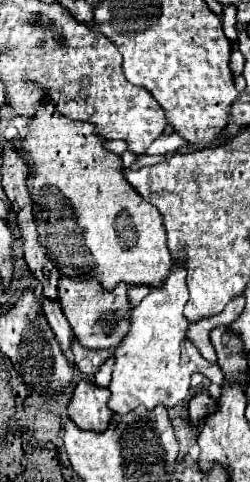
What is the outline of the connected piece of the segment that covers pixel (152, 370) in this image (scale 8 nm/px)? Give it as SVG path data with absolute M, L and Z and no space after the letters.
M175 261L163 287L153 287L151 293L133 309L131 331L115 349L113 379L109 383L109 407L115 413L125 415L139 405L145 405L147 409L153 409L155 405L177 405L189 395L189 379L195 371L203 373L211 383L225 383L219 365L207 363L185 335L189 327L189 321L183 315L185 303L189 299L185 277L185 265Z

